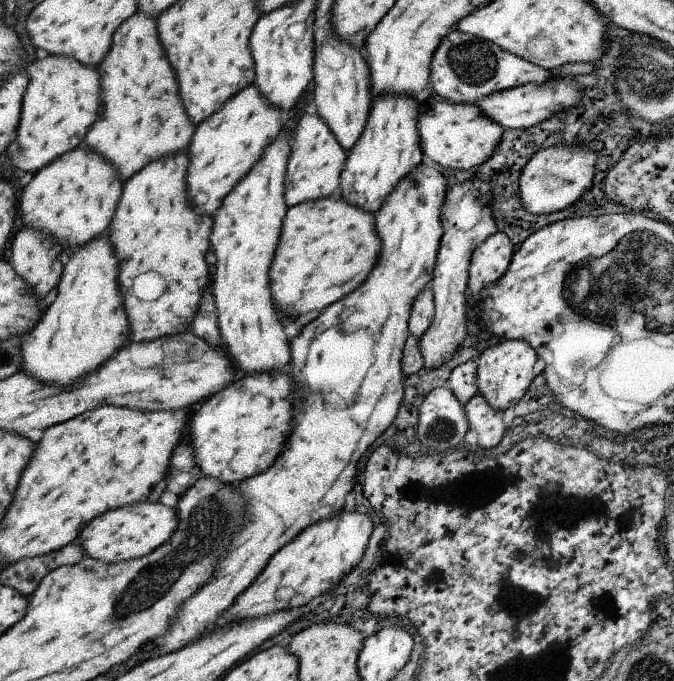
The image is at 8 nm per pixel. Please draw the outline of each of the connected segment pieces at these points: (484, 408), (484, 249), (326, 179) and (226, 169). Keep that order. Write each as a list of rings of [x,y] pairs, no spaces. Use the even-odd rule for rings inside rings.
[[[477,392],[467,404],[465,404],[465,418],[469,420],[469,430],[475,432],[477,436],[477,446],[475,450],[481,454],[487,454],[489,448],[497,446],[503,438],[503,412],[493,410],[491,404]]]
[[[503,232],[489,236],[473,252],[471,268],[469,268],[469,282],[467,282],[471,314],[475,306],[479,304],[479,292],[483,292],[489,284],[495,284],[507,272],[507,264],[511,264],[511,258],[513,258],[511,252],[513,252],[513,246]]]
[[[307,112],[305,116],[301,116],[301,120],[295,126],[295,132],[291,136],[291,150],[289,150],[289,164],[287,164],[287,176],[285,176],[285,204],[289,208],[311,202],[311,200],[319,200],[319,198],[327,198],[333,196],[335,192],[335,184],[339,184],[339,174],[343,174],[345,170],[345,152],[339,144],[339,140],[335,140],[337,136],[331,134],[331,128],[327,126],[327,122],[315,114],[315,112]]]
[[[253,82],[249,88],[227,100],[219,112],[205,120],[205,124],[197,124],[197,136],[193,136],[193,144],[189,144],[189,152],[193,152],[193,166],[189,166],[187,186],[189,202],[199,216],[209,216],[215,208],[219,208],[229,190],[233,190],[255,168],[255,164],[263,158],[265,148],[283,130],[279,116],[281,110],[267,102]]]

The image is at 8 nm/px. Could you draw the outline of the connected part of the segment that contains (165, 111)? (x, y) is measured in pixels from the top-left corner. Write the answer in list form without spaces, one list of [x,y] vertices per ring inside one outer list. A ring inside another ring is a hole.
[[[135,12],[133,16],[129,16],[129,20],[125,20],[125,24],[117,28],[117,36],[113,36],[113,48],[109,48],[109,56],[101,60],[99,68],[101,76],[105,76],[105,112],[101,112],[101,120],[93,124],[93,132],[89,132],[89,140],[85,142],[97,154],[105,156],[107,162],[113,160],[113,164],[121,168],[119,176],[121,180],[125,178],[123,182],[127,182],[127,178],[139,172],[147,162],[187,148],[195,126],[181,106],[181,100],[177,96],[175,72],[163,54],[155,32],[155,20],[151,16],[143,12]]]

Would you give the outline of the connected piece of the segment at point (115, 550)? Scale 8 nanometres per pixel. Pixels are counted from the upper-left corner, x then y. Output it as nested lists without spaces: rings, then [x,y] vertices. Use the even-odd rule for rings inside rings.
[[[131,504],[125,508],[117,508],[113,512],[105,512],[89,522],[75,542],[83,548],[87,558],[101,560],[105,564],[119,564],[127,560],[137,560],[149,556],[157,550],[165,540],[173,536],[177,528],[177,508],[167,508],[159,504]]]

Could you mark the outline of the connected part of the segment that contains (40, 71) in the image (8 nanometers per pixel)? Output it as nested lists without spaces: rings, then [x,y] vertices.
[[[45,56],[41,60],[31,62],[27,68],[29,72],[29,96],[25,96],[25,116],[21,116],[21,132],[17,132],[17,140],[9,144],[7,156],[9,160],[25,170],[25,172],[35,172],[41,170],[43,166],[49,166],[51,160],[59,158],[61,154],[77,148],[97,118],[99,110],[99,72],[95,68],[89,68],[75,58],[65,58],[65,56]]]

